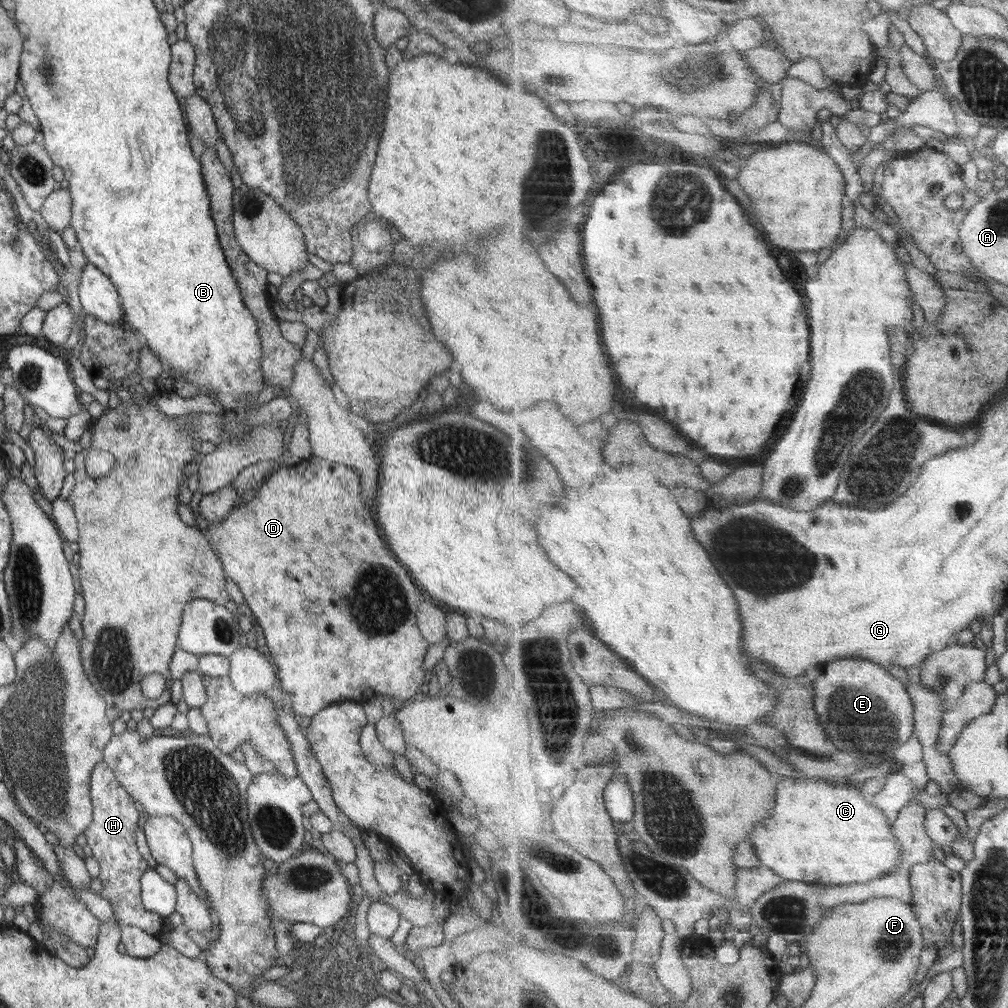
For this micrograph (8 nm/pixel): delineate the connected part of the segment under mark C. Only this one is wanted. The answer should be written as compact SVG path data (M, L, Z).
M781 776L777 786L775 814L765 820L765 826L757 826L751 838L755 840L753 844L741 842L737 846L735 865L739 869L769 866L779 876L802 883L831 886L867 884L890 874L901 863L902 846L894 835L892 824L880 808L863 798L859 785L837 788L837 786L831 786L825 778L819 777Z

